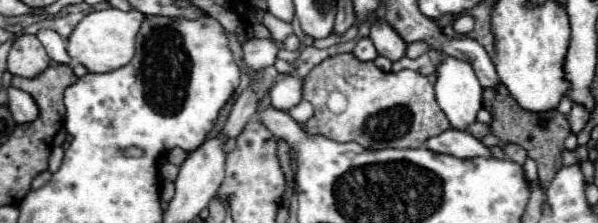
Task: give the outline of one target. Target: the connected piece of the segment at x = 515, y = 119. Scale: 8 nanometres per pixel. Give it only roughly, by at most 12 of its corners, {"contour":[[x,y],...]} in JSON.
{"contour":[[504,84],[484,90],[492,134],[520,144],[542,188],[562,168],[570,124],[526,112]]}

